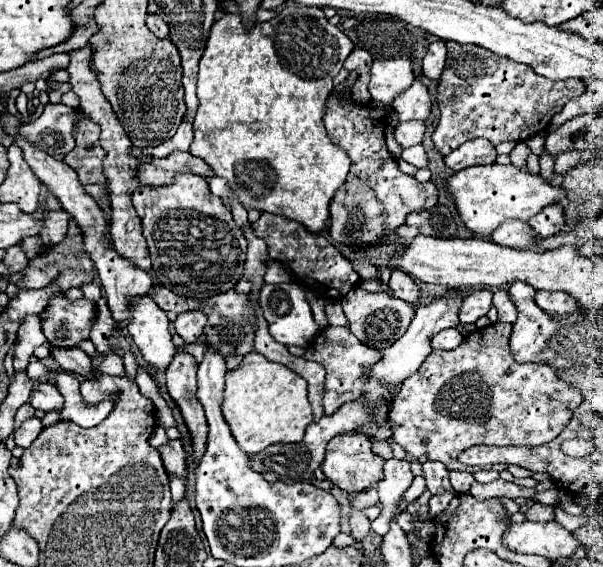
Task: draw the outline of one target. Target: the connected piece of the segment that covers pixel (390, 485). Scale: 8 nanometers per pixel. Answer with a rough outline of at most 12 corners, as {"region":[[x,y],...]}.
{"region":[[387,460],[377,484],[381,514],[371,522],[379,536],[389,524],[399,496],[411,486],[407,460]]}

